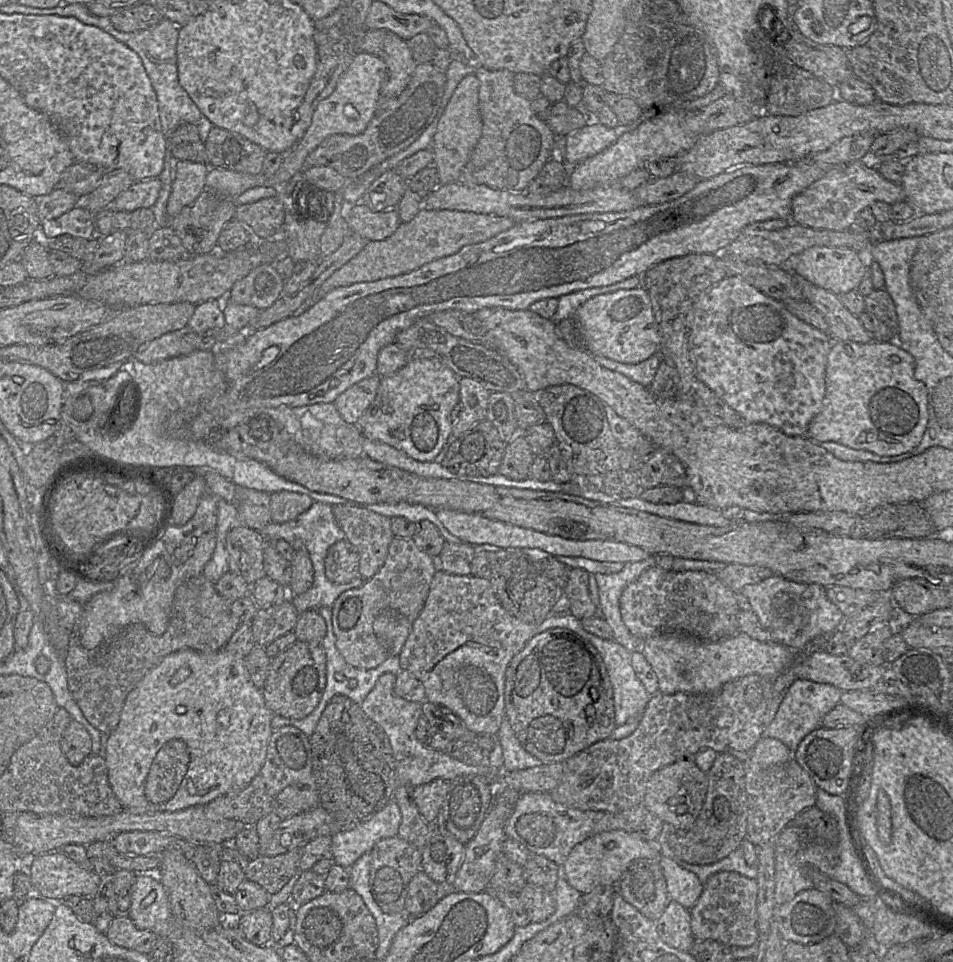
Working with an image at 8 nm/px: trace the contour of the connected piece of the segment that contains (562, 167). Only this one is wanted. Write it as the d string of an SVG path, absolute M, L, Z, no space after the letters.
M549 159L540 174L530 183L526 191L539 196L548 196L570 187L571 172L578 165L570 166L564 162Z

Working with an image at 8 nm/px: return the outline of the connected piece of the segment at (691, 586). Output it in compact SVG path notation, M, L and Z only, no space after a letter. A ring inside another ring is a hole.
M656 564L644 571L637 580L624 589L620 598L620 612L630 633L643 640L657 634L668 633L689 636L702 641L719 641L739 632L738 614L741 609L738 595L739 593L722 583L714 573L667 571Z

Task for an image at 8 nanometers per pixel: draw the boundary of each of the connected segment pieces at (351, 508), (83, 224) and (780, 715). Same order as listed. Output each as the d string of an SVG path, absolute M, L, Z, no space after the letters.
M347 502L332 507L334 517L345 533L345 540L350 542L359 553L359 578L365 581L371 579L383 566L389 546L395 538L391 530L391 518L354 503Z
M76 206L56 219L41 223L40 239L42 241L46 242L63 235L86 241L96 237L94 215L86 209Z
M797 679L788 689L773 721L764 728L763 737L780 740L792 753L810 732L822 727L825 715L840 703L843 691L830 685Z

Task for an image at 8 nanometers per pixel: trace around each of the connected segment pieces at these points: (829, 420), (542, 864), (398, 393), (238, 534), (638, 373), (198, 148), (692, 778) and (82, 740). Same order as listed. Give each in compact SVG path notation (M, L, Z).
M831 340L822 410L809 424L806 437L816 443L836 442L879 456L897 456L913 450L921 442L928 422L927 389L914 377L914 367L913 357L897 342Z
M531 855L523 867L523 877L526 884L540 887L553 893L556 888L561 867L542 855Z
M437 360L409 361L398 371L382 376L373 403L359 418L356 425L362 436L388 444L420 462L440 463L454 441L453 411L459 404L460 378Z
M241 523L233 527L226 536L226 549L229 554L229 570L253 586L264 577L265 539L260 531Z
M654 355L650 359L638 364L624 364L603 356L594 357L601 366L622 373L646 388L650 387L660 364L666 360L661 355Z
M197 124L180 125L167 137L167 151L178 161L208 164L205 146L200 140Z
M694 756L680 759L652 774L644 797L647 811L675 829L689 830L694 825L703 807L708 789L708 773L695 763Z
M72 719L64 731L61 748L71 764L79 765L91 754L91 735L83 724Z

